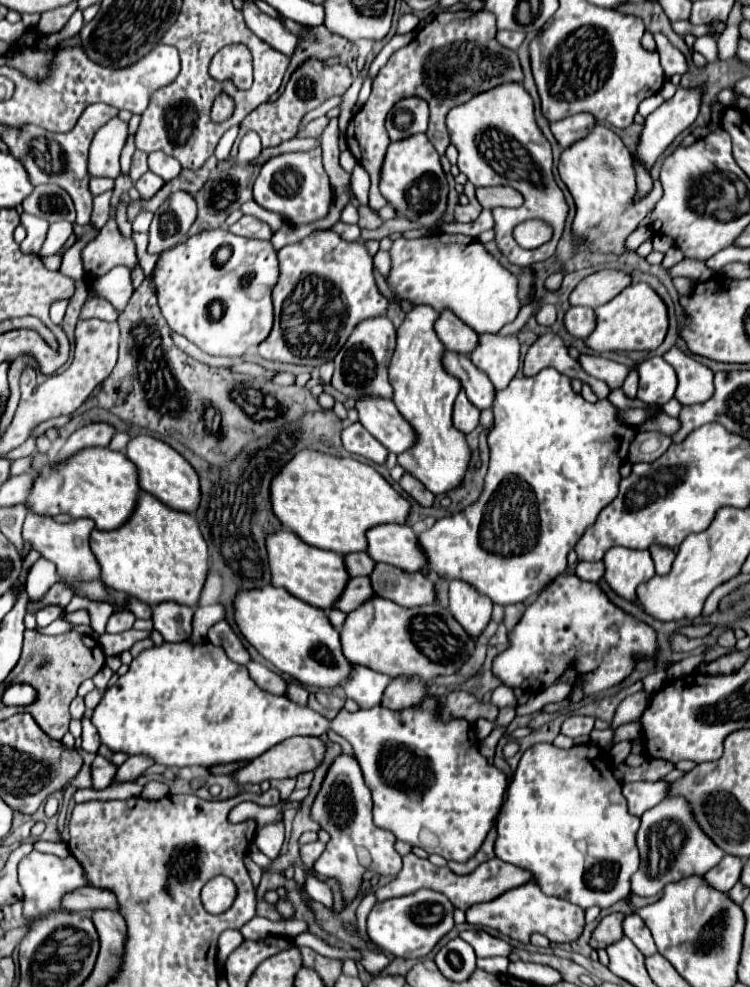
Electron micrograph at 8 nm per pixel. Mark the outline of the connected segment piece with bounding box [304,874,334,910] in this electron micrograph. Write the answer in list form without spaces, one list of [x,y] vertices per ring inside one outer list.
[[[308,874],[304,888],[306,888],[308,896],[312,896],[316,902],[320,902],[320,904],[324,904],[326,908],[332,910],[332,906],[334,906],[334,896],[332,896],[330,886],[326,886],[324,882],[320,882],[318,878],[314,878],[312,874]]]

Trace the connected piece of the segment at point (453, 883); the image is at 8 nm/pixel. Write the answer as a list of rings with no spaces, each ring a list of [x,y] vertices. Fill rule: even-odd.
[[[406,854],[404,856],[404,866],[398,872],[398,876],[394,880],[390,880],[386,886],[378,888],[376,890],[376,898],[378,900],[388,900],[388,898],[412,894],[418,888],[432,888],[432,890],[438,890],[438,892],[446,894],[448,900],[456,908],[460,908],[460,910],[466,912],[470,906],[480,904],[480,902],[490,902],[490,900],[502,896],[504,892],[508,892],[510,888],[518,888],[520,884],[530,882],[530,880],[532,880],[532,874],[528,874],[528,870],[522,870],[518,866],[512,866],[512,864],[508,864],[508,862],[500,860],[500,858],[492,858],[492,860],[484,862],[484,864],[480,864],[474,872],[470,872],[466,876],[458,876],[448,866],[438,868],[430,860],[422,860],[422,858],[414,856],[414,854]]]

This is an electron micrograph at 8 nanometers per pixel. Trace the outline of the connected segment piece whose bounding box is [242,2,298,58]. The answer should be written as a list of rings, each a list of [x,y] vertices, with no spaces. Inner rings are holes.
[[[244,2],[242,14],[244,14],[248,28],[260,40],[268,42],[268,46],[286,54],[288,58],[294,54],[294,50],[298,46],[298,38],[280,22],[280,18],[270,18],[268,14],[262,14],[252,2]]]

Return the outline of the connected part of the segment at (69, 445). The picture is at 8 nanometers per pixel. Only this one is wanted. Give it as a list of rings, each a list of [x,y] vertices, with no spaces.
[[[94,422],[94,424],[88,424],[88,426],[82,426],[78,428],[70,438],[68,442],[64,444],[64,448],[60,450],[60,454],[56,456],[54,462],[60,462],[60,460],[66,460],[68,456],[76,454],[78,450],[82,448],[90,448],[90,446],[108,446],[112,436],[114,436],[114,426],[112,424],[106,424],[106,422]]]

